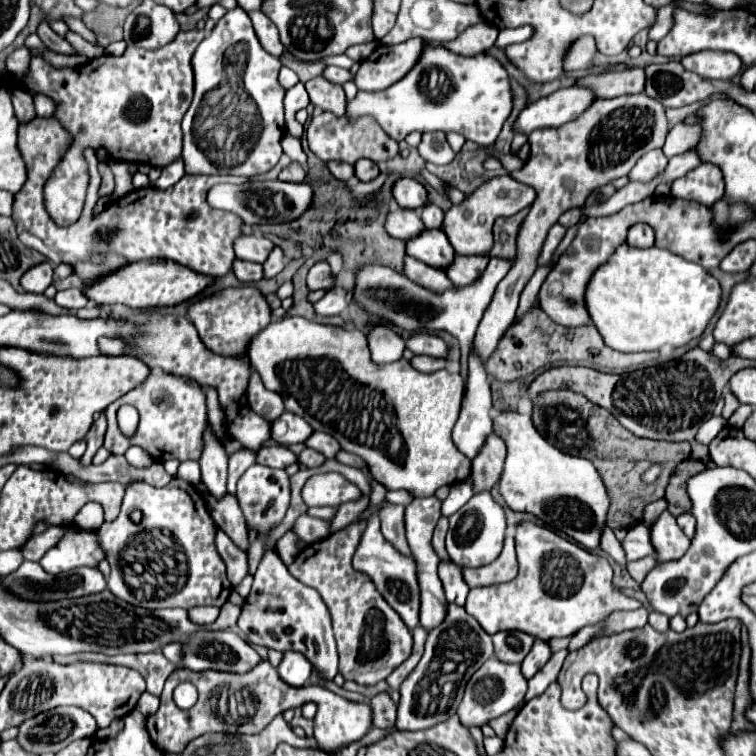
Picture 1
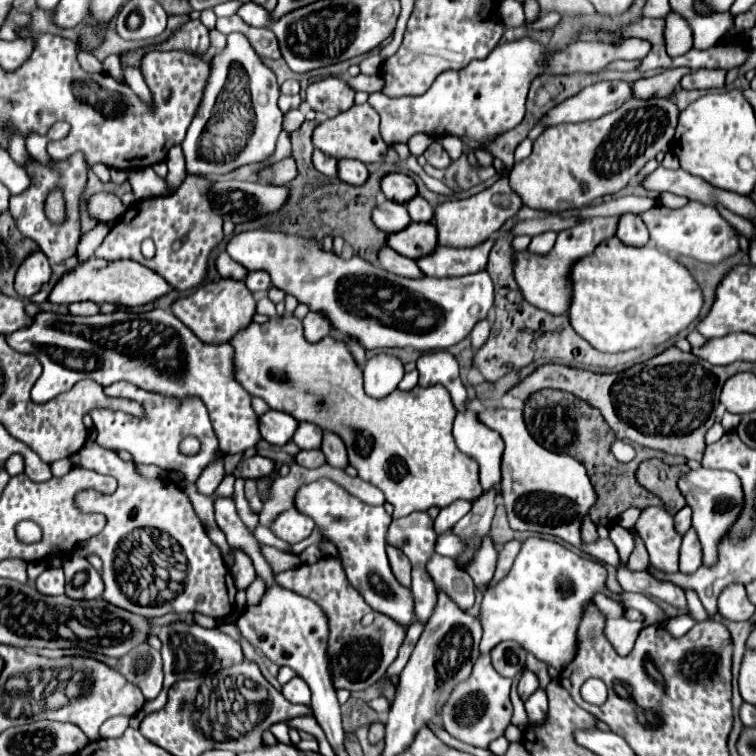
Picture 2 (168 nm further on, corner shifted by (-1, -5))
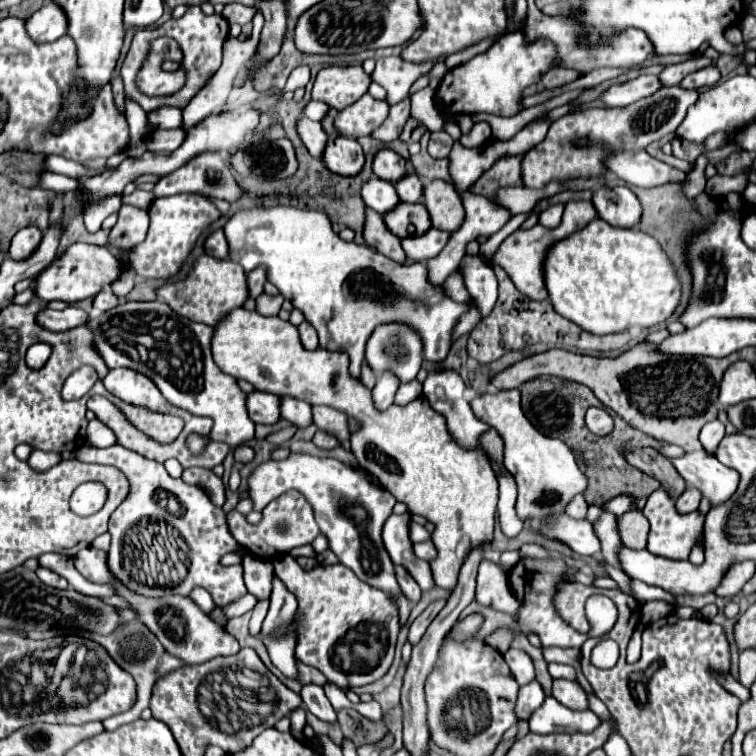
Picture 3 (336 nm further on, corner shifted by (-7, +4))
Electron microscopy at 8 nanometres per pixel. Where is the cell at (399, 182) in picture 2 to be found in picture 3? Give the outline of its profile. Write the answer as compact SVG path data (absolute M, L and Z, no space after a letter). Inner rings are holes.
M380 150L374 156L372 170L382 180L398 182L402 178L402 174L406 174L406 160L402 156L398 156L394 150Z

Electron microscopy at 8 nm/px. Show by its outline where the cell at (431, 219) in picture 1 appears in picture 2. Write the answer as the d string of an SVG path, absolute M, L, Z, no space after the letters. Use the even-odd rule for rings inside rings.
M416 195L414 199L410 199L406 203L406 209L410 213L412 223L432 223L432 211L434 211L434 207L430 207L430 203L424 197Z

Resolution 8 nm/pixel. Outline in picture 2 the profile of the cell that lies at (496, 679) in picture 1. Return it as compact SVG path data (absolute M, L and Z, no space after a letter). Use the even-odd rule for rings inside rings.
M480 655L480 659L474 665L474 671L470 679L464 683L458 683L452 697L442 709L442 723L444 729L470 745L476 747L488 747L488 743L496 737L502 735L506 725L510 723L512 717L512 703L510 703L510 689L512 689L512 679L504 679L496 669L492 667L490 655Z

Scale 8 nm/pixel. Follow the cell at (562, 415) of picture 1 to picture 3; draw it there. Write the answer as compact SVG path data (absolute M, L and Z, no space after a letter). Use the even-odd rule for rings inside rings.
M546 376L546 378L534 378L530 382L524 382L520 388L522 394L522 410L526 414L526 418L534 424L536 430L560 438L564 440L572 450L574 456L578 458L578 468L586 474L588 478L588 488L584 490L584 498L588 504L596 504L602 506L606 500L620 496L620 494L628 494L628 496L648 496L652 494L656 488L660 488L660 482L646 476L644 472L640 472L638 468L630 466L624 456L622 456L622 448L624 446L654 446L660 448L662 442L646 436L644 432L632 428L630 424L626 424L618 414L610 412L610 416L614 418L614 428L610 434L606 436L596 436L592 434L586 424L584 424L584 414L590 406L598 406L598 408L606 408L588 386L576 384L576 382L568 382L556 376Z

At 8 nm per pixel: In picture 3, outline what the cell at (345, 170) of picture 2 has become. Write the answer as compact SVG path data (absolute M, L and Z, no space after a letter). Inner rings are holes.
M336 136L334 140L326 142L322 162L334 174L356 176L364 166L364 152L354 138Z

